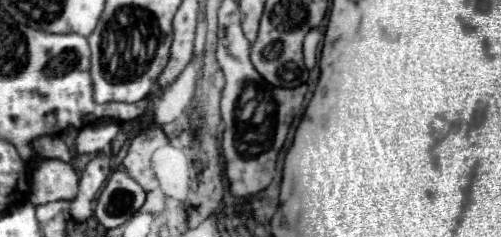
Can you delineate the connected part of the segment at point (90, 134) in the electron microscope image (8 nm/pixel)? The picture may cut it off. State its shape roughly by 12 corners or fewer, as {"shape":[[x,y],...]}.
{"shape":[[110,120],[86,126],[74,142],[76,154],[110,146],[120,126]]}

